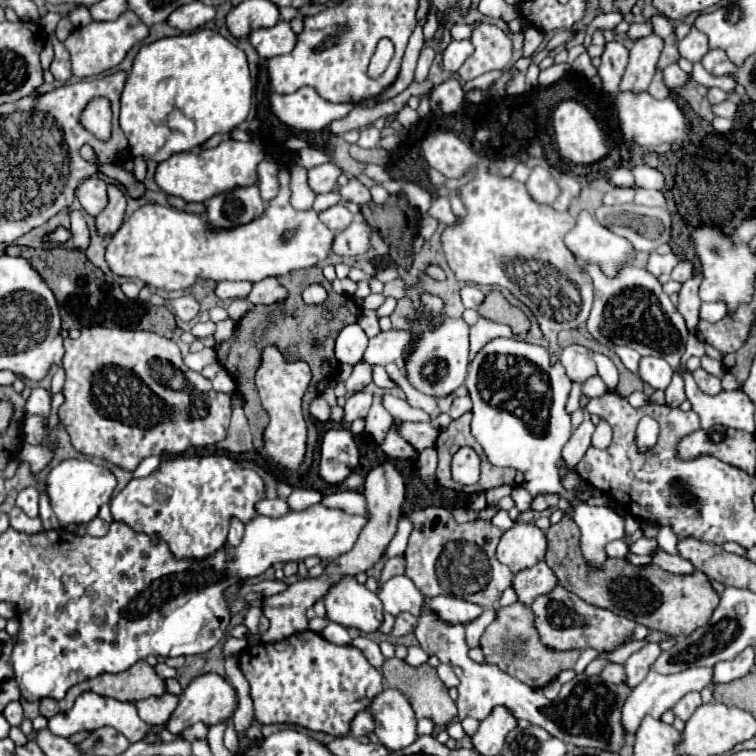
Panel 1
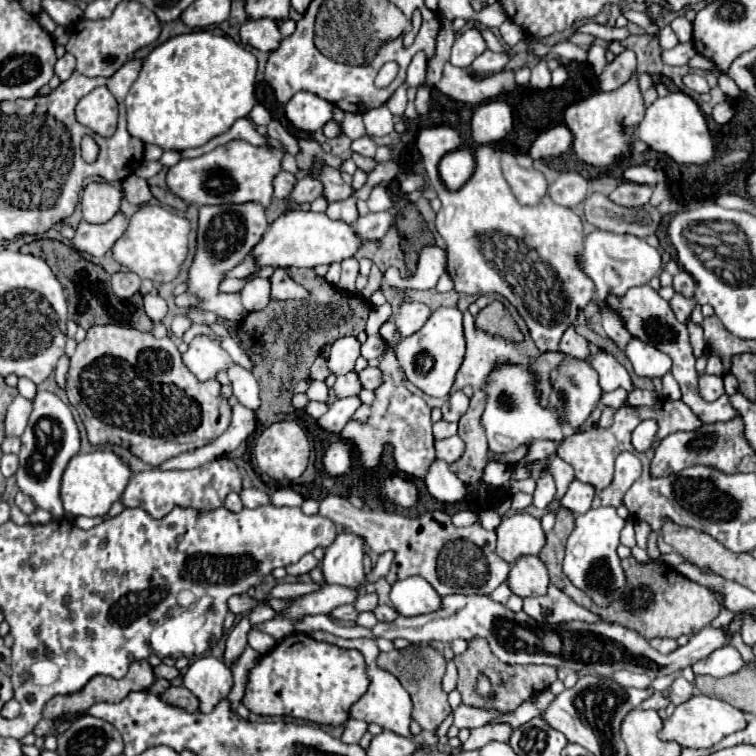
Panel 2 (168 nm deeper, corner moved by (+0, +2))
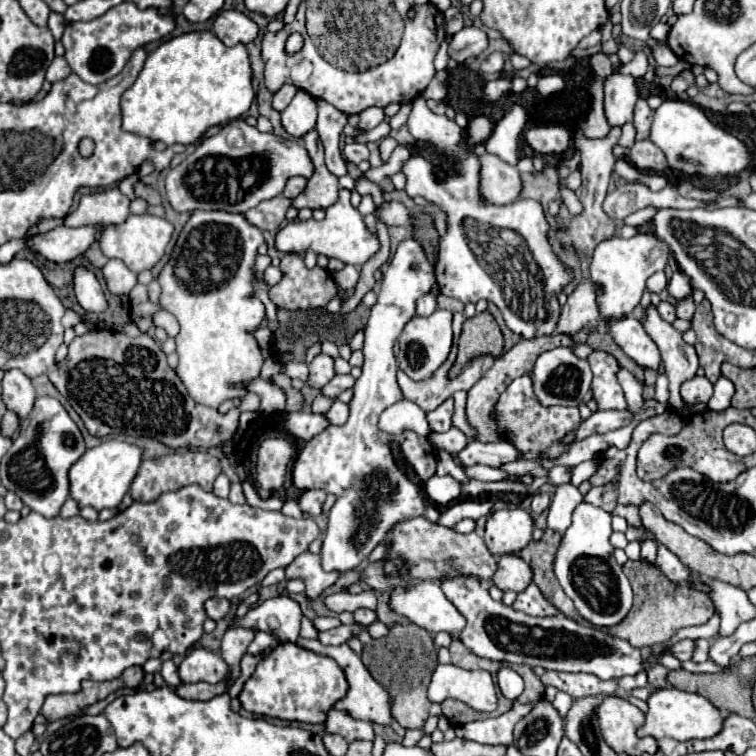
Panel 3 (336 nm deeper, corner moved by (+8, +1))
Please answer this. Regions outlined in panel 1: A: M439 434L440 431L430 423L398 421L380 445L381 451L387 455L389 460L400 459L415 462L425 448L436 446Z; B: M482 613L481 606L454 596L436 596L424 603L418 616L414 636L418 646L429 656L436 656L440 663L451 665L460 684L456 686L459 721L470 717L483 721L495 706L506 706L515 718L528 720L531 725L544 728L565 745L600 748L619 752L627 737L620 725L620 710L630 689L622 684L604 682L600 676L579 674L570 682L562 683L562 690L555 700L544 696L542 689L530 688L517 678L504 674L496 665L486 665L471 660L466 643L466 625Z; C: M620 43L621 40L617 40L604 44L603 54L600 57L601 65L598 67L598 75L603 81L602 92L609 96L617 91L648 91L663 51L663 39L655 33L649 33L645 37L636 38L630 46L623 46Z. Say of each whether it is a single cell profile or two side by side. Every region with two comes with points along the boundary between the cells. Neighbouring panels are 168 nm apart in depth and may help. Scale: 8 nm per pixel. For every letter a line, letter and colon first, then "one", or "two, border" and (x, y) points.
A: two, border (393, 431), (403, 437), (419, 453)
B: two, border (427, 602), (427, 606), (441, 618), (449, 622), (460, 622), (465, 625)
C: two, border (629, 46), (627, 65), (622, 73), (618, 90)

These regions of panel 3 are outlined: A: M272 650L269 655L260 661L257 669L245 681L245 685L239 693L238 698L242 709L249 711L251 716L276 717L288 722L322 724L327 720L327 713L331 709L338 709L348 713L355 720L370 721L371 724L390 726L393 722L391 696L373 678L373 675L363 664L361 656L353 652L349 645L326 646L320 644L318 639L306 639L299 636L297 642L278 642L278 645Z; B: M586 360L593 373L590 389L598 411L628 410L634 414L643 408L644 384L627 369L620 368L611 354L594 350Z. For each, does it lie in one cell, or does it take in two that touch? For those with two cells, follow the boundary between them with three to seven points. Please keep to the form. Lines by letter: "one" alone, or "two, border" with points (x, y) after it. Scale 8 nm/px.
A: two, border (296, 642), (312, 652), (330, 656), (342, 669), (347, 690), (334, 708)
B: two, border (620, 368), (615, 375), (620, 384), (627, 409)

